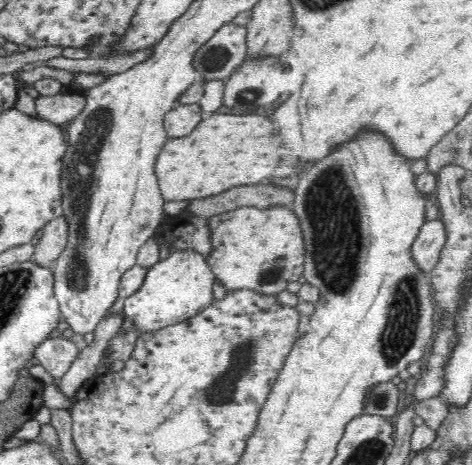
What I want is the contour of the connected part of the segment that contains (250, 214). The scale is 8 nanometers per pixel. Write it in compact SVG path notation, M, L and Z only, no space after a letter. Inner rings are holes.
M272 206L266 210L238 207L209 215L206 219L211 248L205 259L216 282L222 284L222 288L227 293L247 289L264 295L277 295L282 290L286 290L290 282L300 278L303 271L304 245L298 219L294 216L290 206Z

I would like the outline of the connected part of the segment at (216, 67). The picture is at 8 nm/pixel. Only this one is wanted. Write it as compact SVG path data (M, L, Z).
M234 22L220 27L196 52L193 65L205 80L226 80L240 66L246 50L247 30Z

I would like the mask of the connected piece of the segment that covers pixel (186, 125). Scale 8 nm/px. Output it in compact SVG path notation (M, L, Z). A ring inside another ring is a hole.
M177 102L163 114L163 125L168 137L187 135L204 117L200 103Z

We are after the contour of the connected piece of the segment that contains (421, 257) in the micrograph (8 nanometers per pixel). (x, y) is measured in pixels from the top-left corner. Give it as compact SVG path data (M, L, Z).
M439 219L422 223L409 246L409 255L420 272L430 275L444 244L444 227Z

